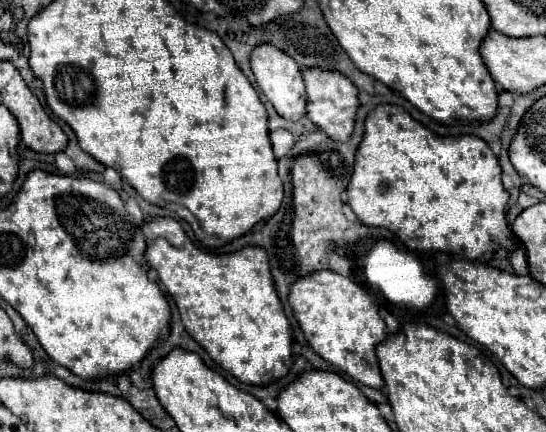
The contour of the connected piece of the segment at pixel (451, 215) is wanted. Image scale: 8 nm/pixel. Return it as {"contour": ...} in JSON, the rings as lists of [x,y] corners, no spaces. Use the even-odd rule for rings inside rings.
{"contour":[[[378,104],[368,114],[368,118],[364,120],[364,136],[362,136],[362,144],[360,144],[360,148],[356,152],[354,172],[352,172],[352,178],[350,178],[346,194],[348,194],[348,206],[358,216],[360,222],[364,222],[368,226],[388,228],[402,242],[406,242],[406,246],[410,250],[440,250],[440,252],[448,252],[448,254],[454,254],[454,256],[460,256],[460,258],[466,258],[466,260],[476,260],[486,250],[496,250],[498,246],[506,248],[508,252],[514,250],[514,242],[512,242],[514,236],[512,236],[512,232],[510,232],[510,228],[506,224],[506,212],[504,212],[506,202],[508,202],[508,192],[502,188],[502,182],[500,182],[500,164],[498,164],[498,158],[494,156],[494,152],[488,148],[488,144],[482,138],[474,136],[474,134],[464,134],[464,136],[436,136],[426,126],[422,126],[410,114],[404,112],[400,106]]]}

